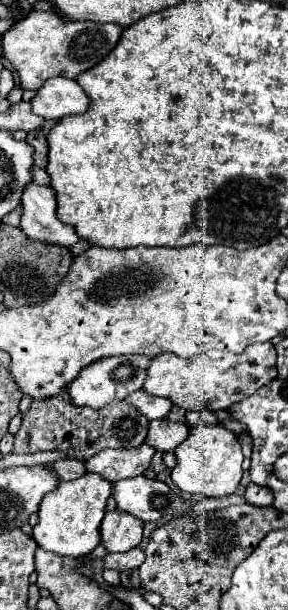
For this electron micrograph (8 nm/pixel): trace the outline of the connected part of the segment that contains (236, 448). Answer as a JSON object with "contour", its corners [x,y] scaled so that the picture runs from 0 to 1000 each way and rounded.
{"contour":[[[681,697],[653,720],[611,733],[611,766],[597,769],[597,789],[611,798],[660,811],[715,815],[799,815],[819,808],[840,785],[840,736],[826,716],[771,697]]]}

